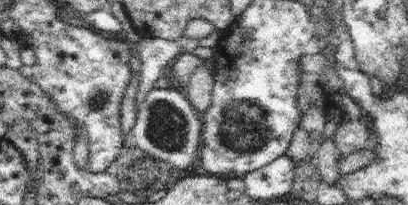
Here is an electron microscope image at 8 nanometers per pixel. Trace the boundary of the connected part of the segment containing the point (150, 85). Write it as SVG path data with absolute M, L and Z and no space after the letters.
M142 37L134 45L138 57L142 61L140 65L139 91L136 106L142 104L147 94L154 88L154 84L160 77L166 75L170 67L176 62L182 48L183 37L178 40L167 40L161 37Z

